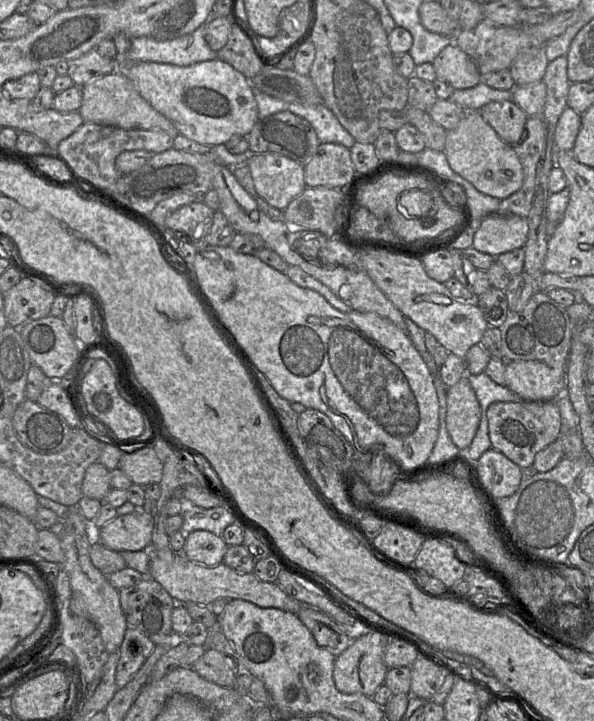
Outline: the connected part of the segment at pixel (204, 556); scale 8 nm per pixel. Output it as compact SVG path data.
M196 530L185 538L182 554L189 560L216 566L223 562L227 548L222 536L207 530Z

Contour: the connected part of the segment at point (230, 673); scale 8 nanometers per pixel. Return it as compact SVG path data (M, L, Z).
M206 649L204 654L191 667L204 679L225 688L234 688L235 663L215 649Z

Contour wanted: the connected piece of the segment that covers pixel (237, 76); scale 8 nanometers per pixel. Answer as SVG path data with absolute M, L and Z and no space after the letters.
M220 59L190 66L116 61L115 71L127 77L139 94L173 123L179 134L199 144L217 146L233 135L247 137L259 120L250 80Z

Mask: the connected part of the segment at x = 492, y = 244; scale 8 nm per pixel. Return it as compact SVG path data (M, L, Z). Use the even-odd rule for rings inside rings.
M490 214L482 219L474 234L476 250L497 257L525 245L529 226L527 218L517 215Z

